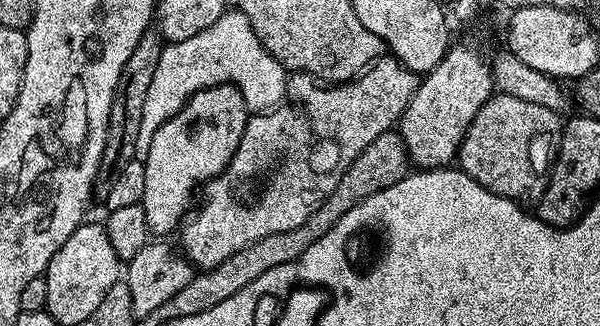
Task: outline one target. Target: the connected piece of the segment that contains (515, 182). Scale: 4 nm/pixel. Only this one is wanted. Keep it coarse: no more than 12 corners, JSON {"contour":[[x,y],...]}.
{"contour":[[491,95],[457,166],[536,205],[562,140],[559,112]]}

